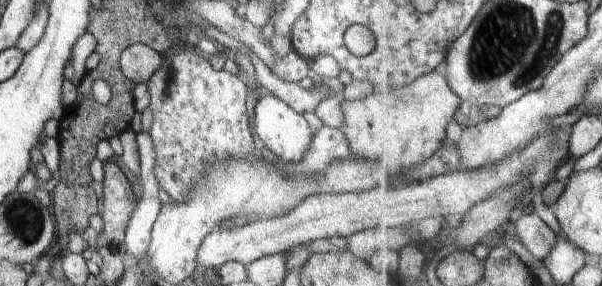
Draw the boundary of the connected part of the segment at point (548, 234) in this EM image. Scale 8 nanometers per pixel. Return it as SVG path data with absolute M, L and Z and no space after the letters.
M526 210L526 214L516 223L517 240L525 247L533 256L537 256L541 260L547 260L553 246L557 244L558 237L553 228L534 211Z

